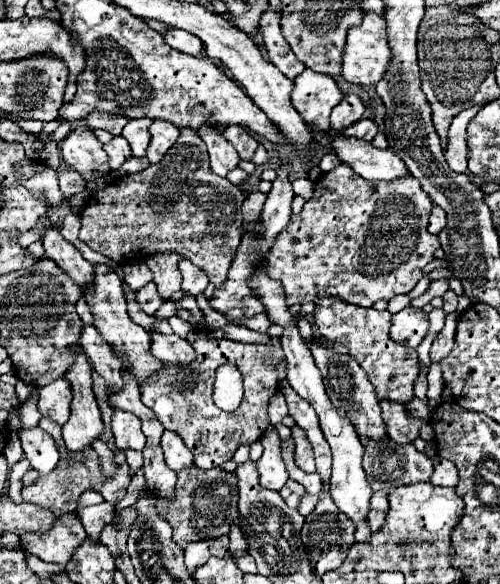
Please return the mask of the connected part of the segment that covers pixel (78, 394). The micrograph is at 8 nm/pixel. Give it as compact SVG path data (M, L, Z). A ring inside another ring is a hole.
M80 351L76 363L66 371L66 379L72 385L72 413L64 425L64 443L70 453L78 453L100 439L104 423L100 417L98 403L92 393L90 363L84 351Z

